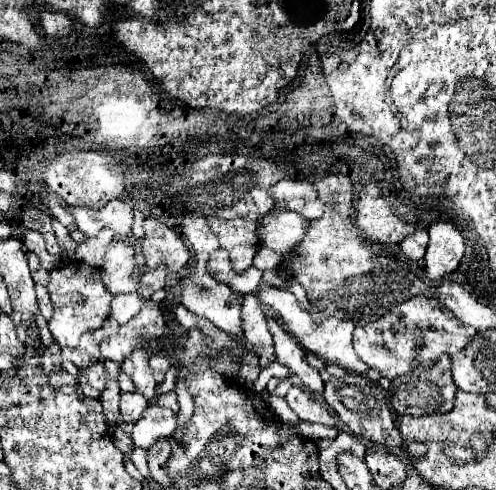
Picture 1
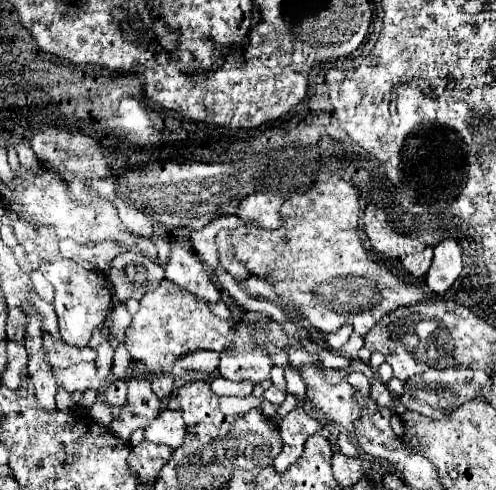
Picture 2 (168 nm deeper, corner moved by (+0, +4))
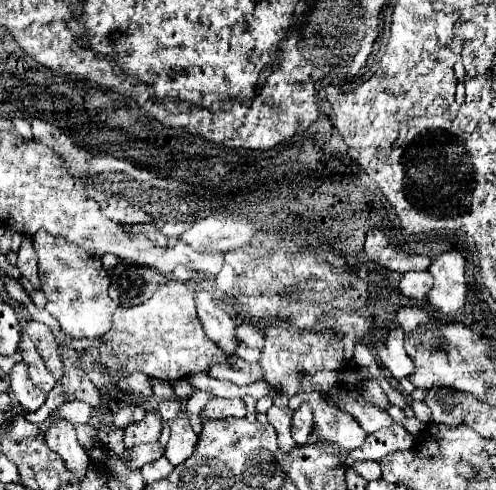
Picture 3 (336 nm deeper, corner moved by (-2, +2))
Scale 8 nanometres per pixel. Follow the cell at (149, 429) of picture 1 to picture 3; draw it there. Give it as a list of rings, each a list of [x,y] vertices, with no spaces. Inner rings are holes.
[[[178,417],[174,421],[170,421],[170,441],[166,445],[166,451],[164,451],[164,457],[172,463],[172,465],[178,465],[182,463],[184,459],[188,459],[196,447],[196,433],[192,431],[188,419],[184,417]]]

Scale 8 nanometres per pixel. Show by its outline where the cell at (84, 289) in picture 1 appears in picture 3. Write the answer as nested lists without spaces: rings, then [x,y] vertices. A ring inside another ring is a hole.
[[[38,231],[38,235],[34,235],[34,249],[38,255],[42,291],[48,297],[46,311],[58,319],[62,331],[74,339],[92,339],[108,333],[118,301],[108,295],[110,277],[100,259],[90,257],[82,247],[54,237],[48,231]]]

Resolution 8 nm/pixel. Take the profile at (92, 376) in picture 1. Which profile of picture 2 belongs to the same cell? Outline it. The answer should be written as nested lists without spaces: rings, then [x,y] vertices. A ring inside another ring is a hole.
[[[80,363],[68,369],[54,367],[54,377],[58,381],[58,387],[66,389],[68,393],[88,391],[88,389],[100,391],[102,387],[102,381],[96,377],[96,367],[92,363]]]

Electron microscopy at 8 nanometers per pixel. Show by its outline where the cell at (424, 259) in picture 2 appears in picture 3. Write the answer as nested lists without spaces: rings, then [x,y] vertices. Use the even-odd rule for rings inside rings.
[[[408,271],[400,279],[400,291],[406,297],[422,301],[432,287],[432,275],[428,271]]]

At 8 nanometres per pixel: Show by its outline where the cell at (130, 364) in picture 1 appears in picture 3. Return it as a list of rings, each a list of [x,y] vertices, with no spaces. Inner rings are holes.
[[[146,411],[144,419],[124,427],[124,445],[134,447],[136,443],[154,443],[160,437],[162,417],[158,411]]]

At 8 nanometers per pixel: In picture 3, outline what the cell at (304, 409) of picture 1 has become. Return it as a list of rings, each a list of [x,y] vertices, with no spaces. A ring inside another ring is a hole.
[[[270,407],[268,409],[268,421],[274,425],[278,435],[278,445],[282,451],[290,451],[296,443],[290,437],[290,423],[292,423],[292,409],[290,407]]]

